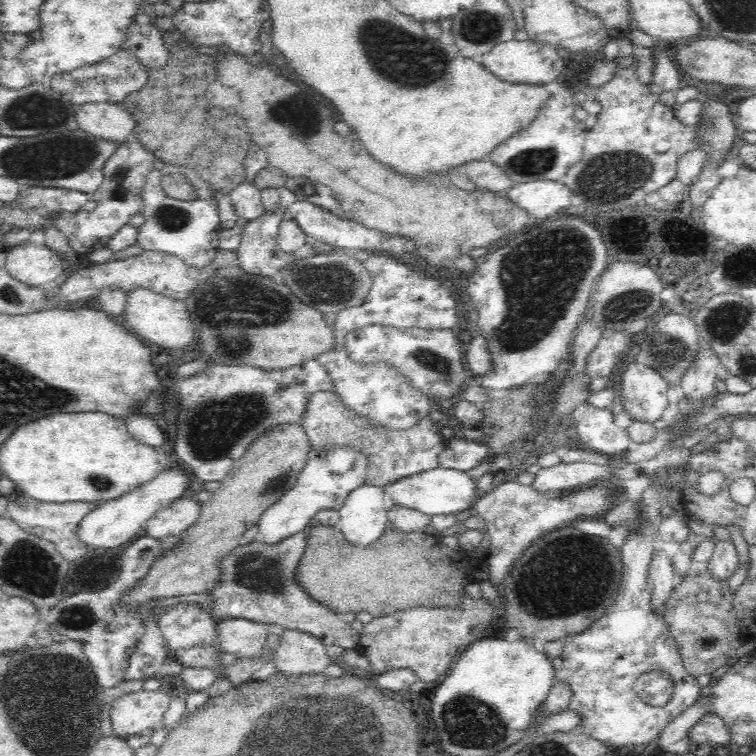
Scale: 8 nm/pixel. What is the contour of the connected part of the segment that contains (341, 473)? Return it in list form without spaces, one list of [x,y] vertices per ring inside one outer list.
[[[332,448],[328,452],[318,452],[312,449],[308,454],[308,462],[300,472],[294,484],[280,500],[277,500],[257,522],[258,540],[264,544],[280,544],[296,534],[306,533],[313,526],[314,516],[322,510],[337,510],[342,508],[350,492],[365,484],[367,464],[363,454],[353,448]]]

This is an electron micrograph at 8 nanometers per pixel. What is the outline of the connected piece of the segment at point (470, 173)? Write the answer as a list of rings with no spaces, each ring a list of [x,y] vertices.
[[[489,160],[468,162],[464,164],[464,172],[477,190],[505,195],[514,185],[513,180]]]

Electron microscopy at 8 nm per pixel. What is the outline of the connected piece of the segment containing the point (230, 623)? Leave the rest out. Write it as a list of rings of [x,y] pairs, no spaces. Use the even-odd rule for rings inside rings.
[[[220,619],[216,626],[216,645],[236,658],[263,658],[267,646],[268,626],[246,619]]]

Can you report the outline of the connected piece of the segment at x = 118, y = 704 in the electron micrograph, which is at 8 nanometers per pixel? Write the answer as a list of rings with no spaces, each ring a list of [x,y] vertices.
[[[168,689],[139,690],[121,696],[111,704],[113,734],[125,739],[149,733],[160,724],[173,700]]]

